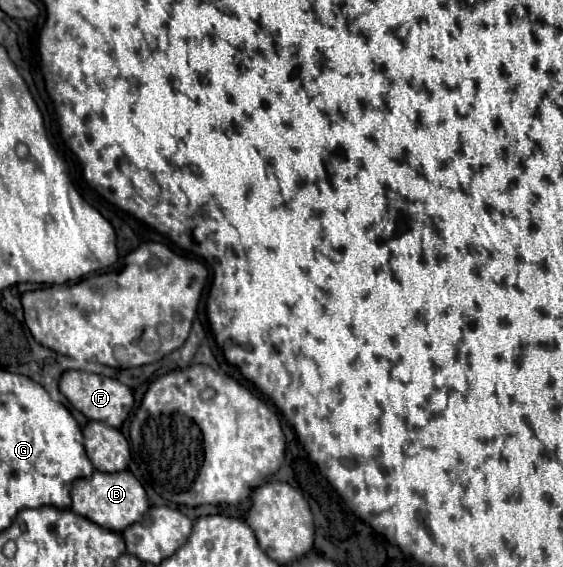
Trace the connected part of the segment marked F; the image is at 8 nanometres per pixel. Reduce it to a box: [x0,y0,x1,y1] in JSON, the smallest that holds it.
[60,370,134,428]

